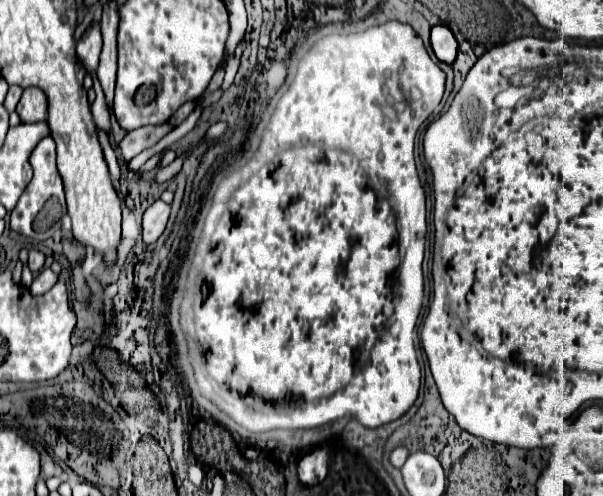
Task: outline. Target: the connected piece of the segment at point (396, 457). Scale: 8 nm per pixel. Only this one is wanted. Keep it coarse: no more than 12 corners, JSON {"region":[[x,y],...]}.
{"region":[[402,446],[390,452],[390,464],[402,468],[408,458],[408,450]]}

